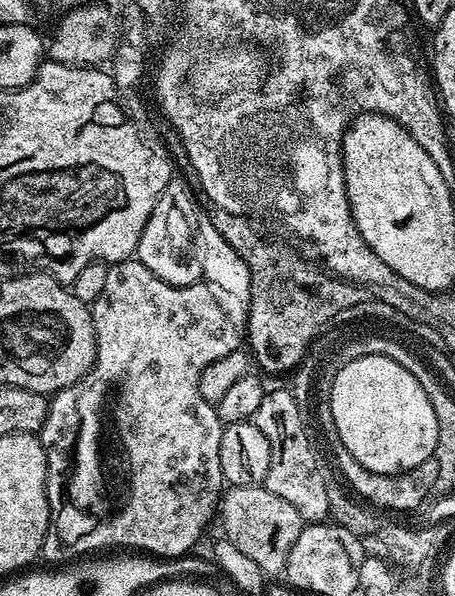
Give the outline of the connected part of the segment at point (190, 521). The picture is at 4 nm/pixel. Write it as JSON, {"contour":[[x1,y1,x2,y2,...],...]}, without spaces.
{"contour":[[131,258,128,260,119,260,110,264,108,270,108,279,104,286,104,290,100,294,100,298,96,298,96,302,90,308,90,317,94,323,94,337,96,338,96,354,94,355,94,366,86,373,86,379,79,380,76,387,65,388,64,391,57,393,50,400,50,409,46,415,46,421,42,427,40,433,40,439,44,446,44,454,46,455,46,471,49,476,48,483,46,485,46,496,50,500,50,522,51,528,46,532,46,541,42,547,41,559,47,560,47,565,50,566,62,566,67,562,73,561,75,558,86,558,91,554,102,554,107,550,137,550,142,554,149,554,155,558,182,558,187,555,186,552,198,539,202,536,202,531,210,524,210,519,215,519,216,513,220,508,220,501,224,495,224,481,222,479,222,471,220,470,220,438,222,437,223,423,218,416,218,410,215,405,204,402,204,398,200,398,200,390,198,389,198,383,200,382,200,374,204,370,204,366,208,366,212,362,216,362,216,358,224,358,224,354,235,351,239,347,238,336,233,324,230,323,230,317,227,316,226,311,219,304,218,299,214,296,214,291,210,288,210,285,205,282,199,282,196,284,189,284,188,286,176,286,175,284,169,284,164,282,156,274,152,274,152,270,148,270,148,266,141,264,137,258]]}

